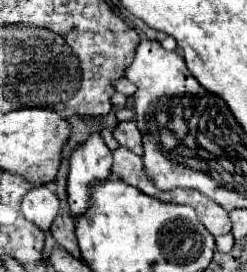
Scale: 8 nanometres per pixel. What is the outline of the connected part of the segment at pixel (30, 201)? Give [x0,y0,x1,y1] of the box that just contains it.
[21,187,59,231]

